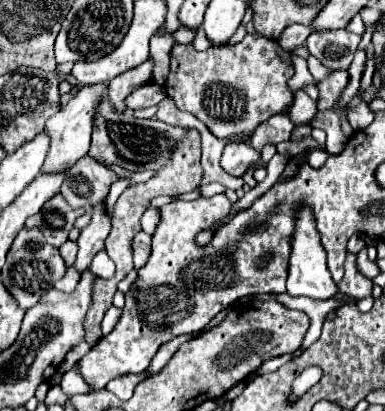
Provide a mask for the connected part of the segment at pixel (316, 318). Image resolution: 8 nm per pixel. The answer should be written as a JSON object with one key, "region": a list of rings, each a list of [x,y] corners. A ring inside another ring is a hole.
{"region":[[[287,293],[260,294],[252,296],[251,300],[265,300],[265,297],[277,300],[289,309],[304,311],[308,315],[310,326],[303,340],[303,348],[308,348],[319,339],[326,315],[335,308],[343,306],[343,302],[337,302],[337,300],[317,301],[308,297],[292,297]]]}

